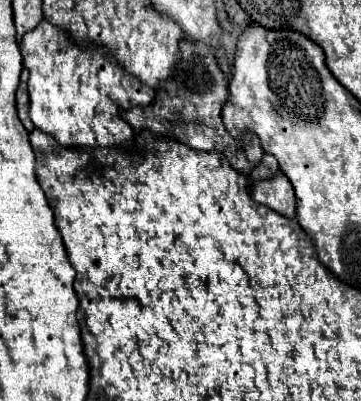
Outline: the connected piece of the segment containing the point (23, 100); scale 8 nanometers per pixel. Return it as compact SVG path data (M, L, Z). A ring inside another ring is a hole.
M19 84L17 88L17 110L19 110L19 118L23 122L23 126L27 128L27 132L31 132L35 126L29 118L29 96L27 96L27 84Z

